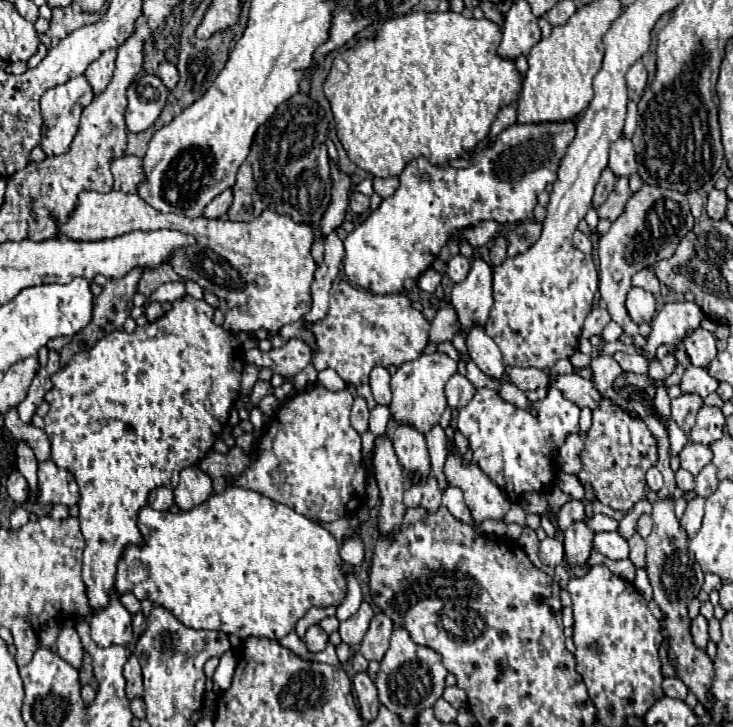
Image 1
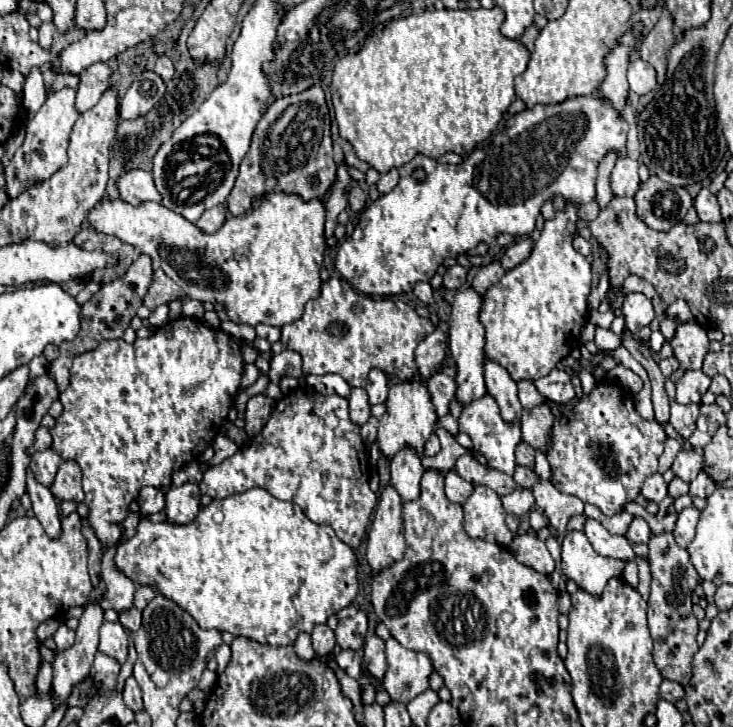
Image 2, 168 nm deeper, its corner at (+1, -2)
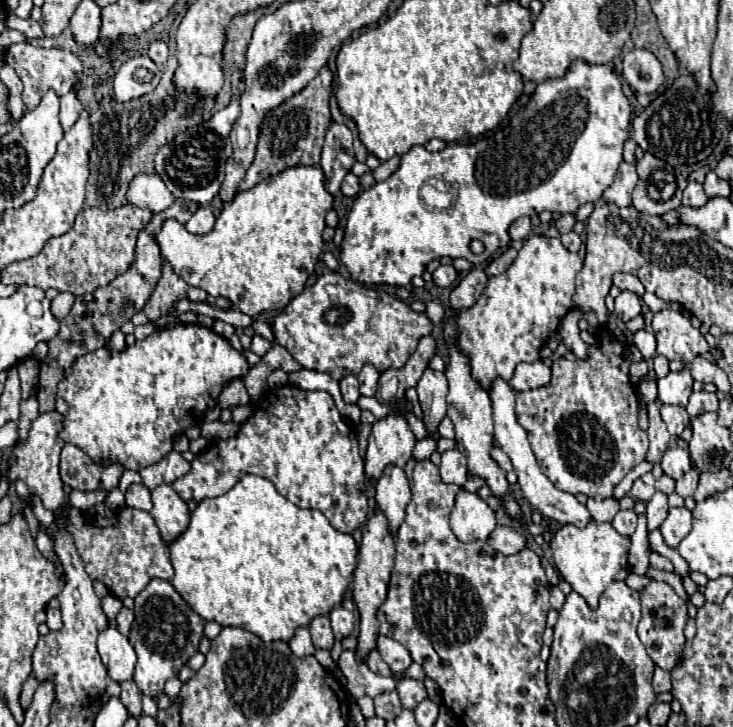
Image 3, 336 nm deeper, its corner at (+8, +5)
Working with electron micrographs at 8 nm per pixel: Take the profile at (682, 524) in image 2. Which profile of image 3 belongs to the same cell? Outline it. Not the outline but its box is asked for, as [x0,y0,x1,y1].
[660,508,692,548]

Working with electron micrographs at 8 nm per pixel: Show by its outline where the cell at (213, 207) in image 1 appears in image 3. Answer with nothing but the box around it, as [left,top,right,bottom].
[186,208,214,234]

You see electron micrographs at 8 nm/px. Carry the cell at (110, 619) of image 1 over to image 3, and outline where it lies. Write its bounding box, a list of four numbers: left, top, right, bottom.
[98,626,136,682]

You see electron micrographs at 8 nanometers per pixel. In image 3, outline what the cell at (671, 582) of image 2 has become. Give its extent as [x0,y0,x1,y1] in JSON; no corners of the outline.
[638,580,688,670]

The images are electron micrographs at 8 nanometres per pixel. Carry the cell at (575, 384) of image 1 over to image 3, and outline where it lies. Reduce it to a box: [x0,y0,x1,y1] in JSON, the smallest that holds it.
[508,360,550,392]

